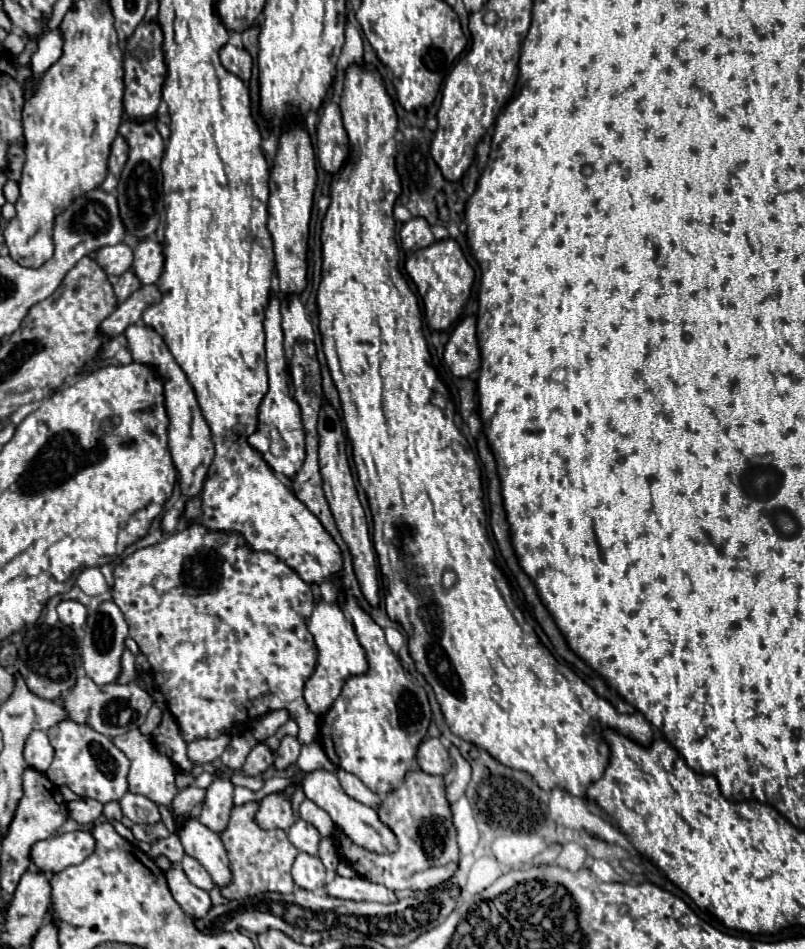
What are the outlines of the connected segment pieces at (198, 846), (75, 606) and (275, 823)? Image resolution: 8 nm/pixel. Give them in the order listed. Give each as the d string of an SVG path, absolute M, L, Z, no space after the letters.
M189 820L179 826L179 836L185 852L193 856L213 878L217 888L225 888L231 882L229 858L221 844L221 838L213 834L199 820Z
M65 600L65 602L61 602L57 606L57 612L59 612L61 622L65 622L67 626L71 626L73 630L85 626L87 608L81 602L77 602L77 600Z
M283 794L265 796L259 802L259 810L255 814L255 822L263 830L271 830L271 828L287 830L295 822L293 812L291 812L291 802Z

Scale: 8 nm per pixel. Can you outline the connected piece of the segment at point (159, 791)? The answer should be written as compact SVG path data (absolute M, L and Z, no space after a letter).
M131 730L127 734L121 734L121 736L115 736L113 738L113 744L131 760L131 770L129 770L129 790L135 792L135 794L141 794L141 796L147 796L149 800L157 802L157 804L163 804L167 808L171 808L171 800L175 798L175 794L179 792L177 786L175 786L175 774L177 774L177 768L173 766L173 762L159 754L151 742L149 736L143 736L139 730Z

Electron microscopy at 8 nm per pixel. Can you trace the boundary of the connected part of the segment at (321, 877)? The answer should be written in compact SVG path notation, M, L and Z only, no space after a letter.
M297 854L293 868L291 868L291 876L295 886L303 888L303 890L319 890L323 888L325 882L325 866L321 864L319 856L311 856L311 854Z

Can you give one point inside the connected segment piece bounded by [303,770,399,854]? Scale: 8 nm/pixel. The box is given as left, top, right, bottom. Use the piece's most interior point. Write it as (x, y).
(361, 824)

